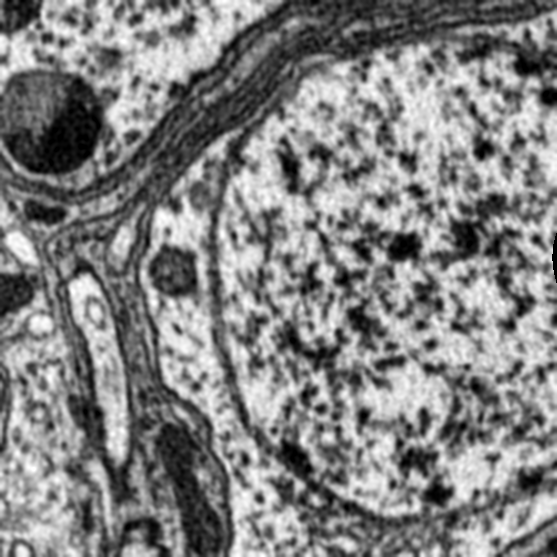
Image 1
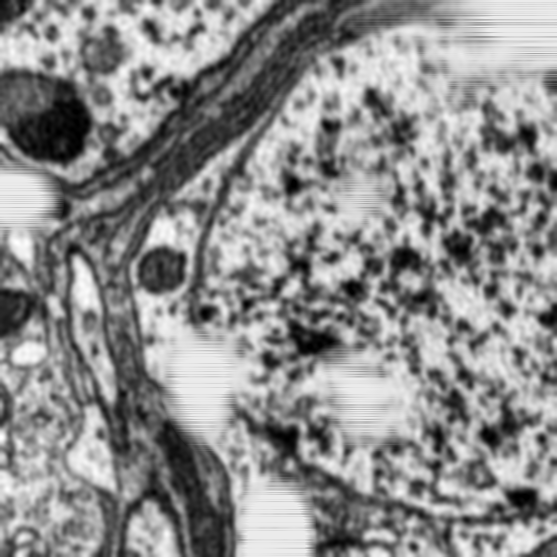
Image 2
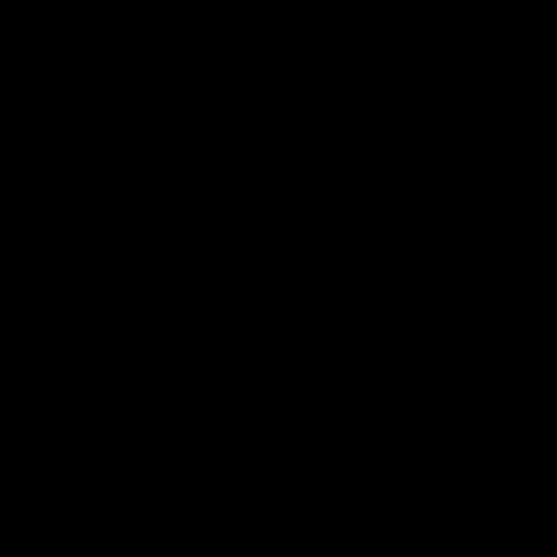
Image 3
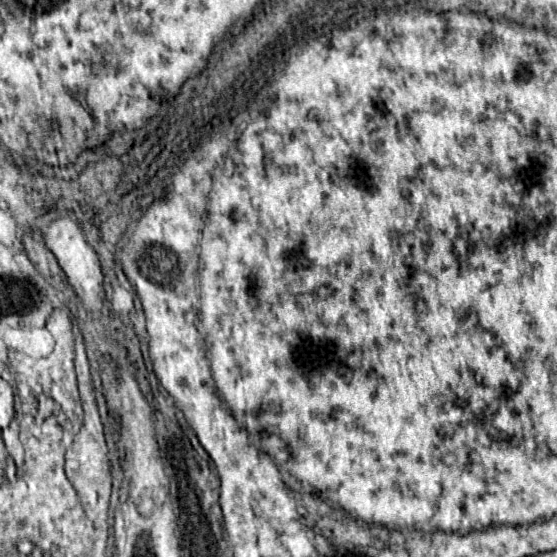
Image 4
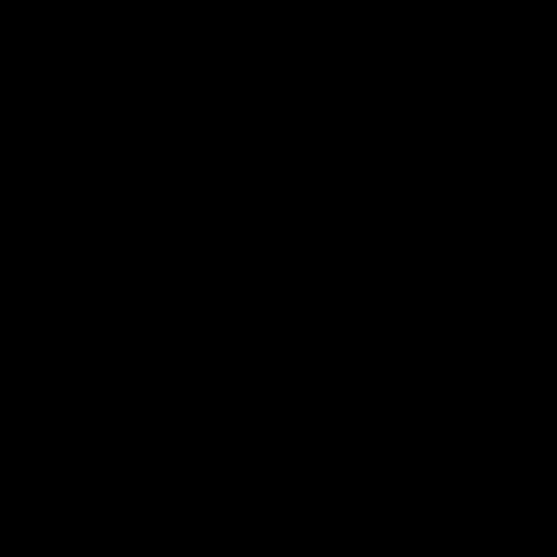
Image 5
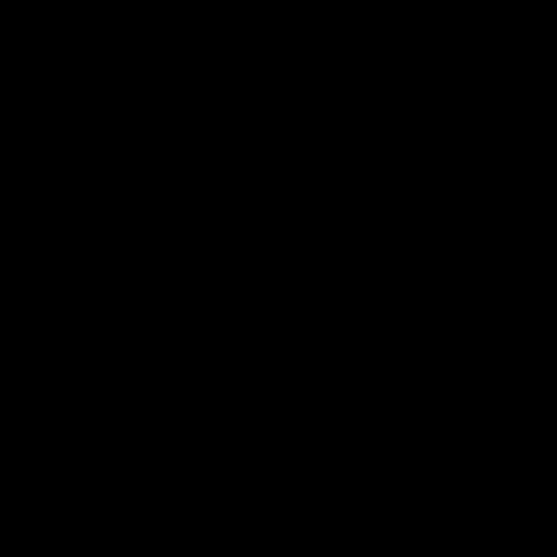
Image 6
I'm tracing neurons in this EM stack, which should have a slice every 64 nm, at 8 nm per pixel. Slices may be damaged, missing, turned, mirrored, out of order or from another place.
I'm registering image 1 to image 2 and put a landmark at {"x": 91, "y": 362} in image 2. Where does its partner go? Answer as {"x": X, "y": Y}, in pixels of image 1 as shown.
{"x": 98, "y": 349}

